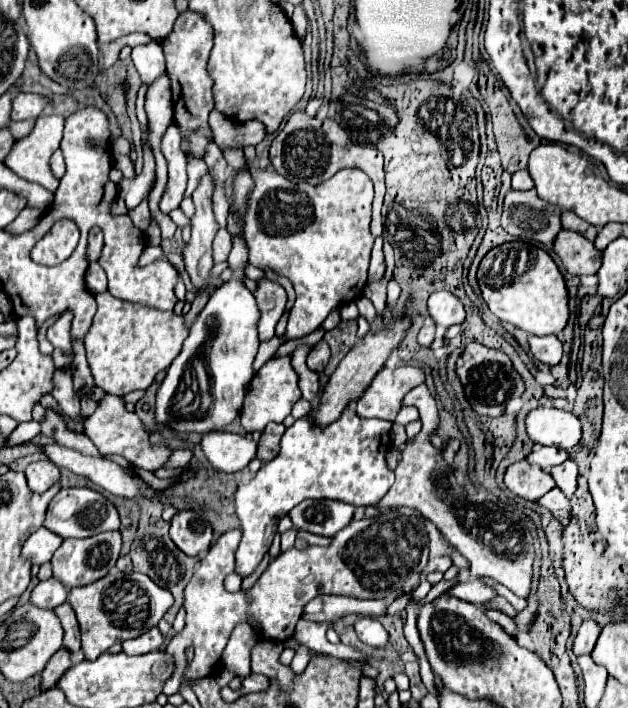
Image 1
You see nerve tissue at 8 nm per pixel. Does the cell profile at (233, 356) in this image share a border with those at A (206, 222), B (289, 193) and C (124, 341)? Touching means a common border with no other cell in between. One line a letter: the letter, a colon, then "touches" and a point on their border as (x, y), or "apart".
A: touches (217, 288)
B: touches (246, 246)
C: touches (181, 349)

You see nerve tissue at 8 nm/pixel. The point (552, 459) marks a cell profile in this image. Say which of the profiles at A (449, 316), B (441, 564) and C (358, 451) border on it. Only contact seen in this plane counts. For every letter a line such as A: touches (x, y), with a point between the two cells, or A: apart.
A: apart
B: apart
C: apart

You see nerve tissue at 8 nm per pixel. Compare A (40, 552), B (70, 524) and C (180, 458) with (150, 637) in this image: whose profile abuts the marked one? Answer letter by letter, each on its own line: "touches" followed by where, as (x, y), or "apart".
A: apart
B: apart
C: apart

